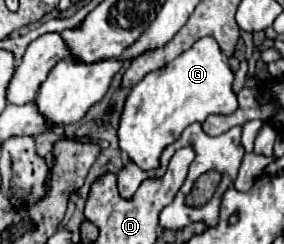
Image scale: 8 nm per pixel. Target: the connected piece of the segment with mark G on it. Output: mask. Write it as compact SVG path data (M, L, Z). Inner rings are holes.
M213 37L199 39L191 49L173 59L173 63L145 75L131 87L117 129L121 153L143 171L157 169L163 149L179 139L185 127L197 121L203 123L209 115L227 115L237 109L233 79L235 75L217 41Z

